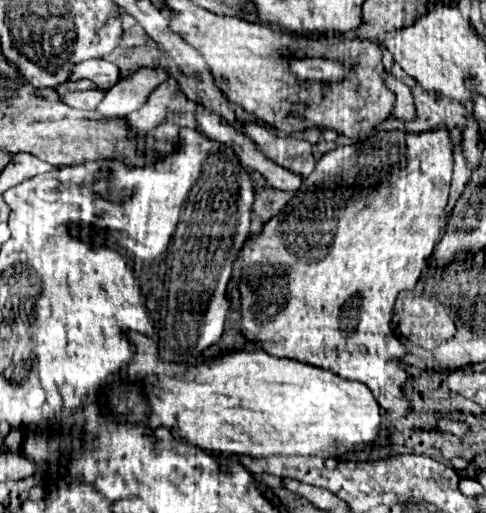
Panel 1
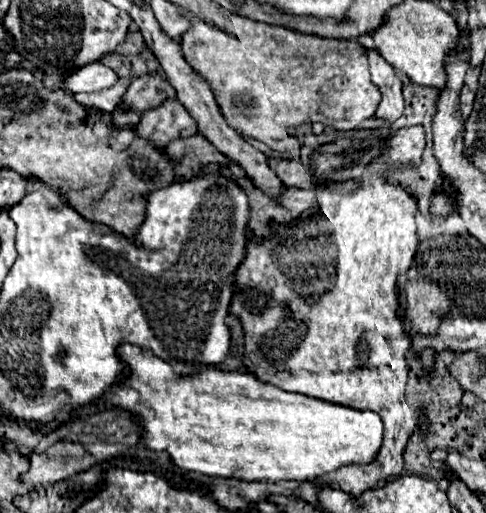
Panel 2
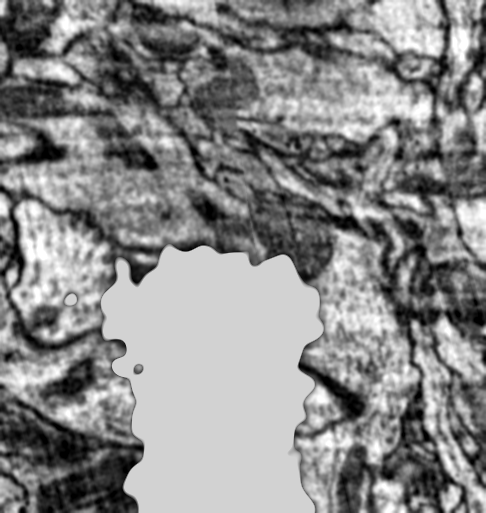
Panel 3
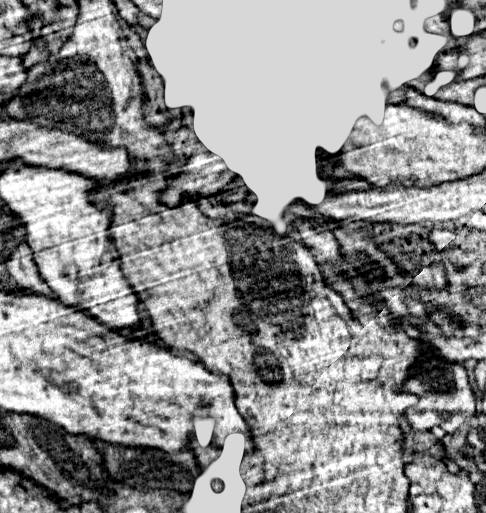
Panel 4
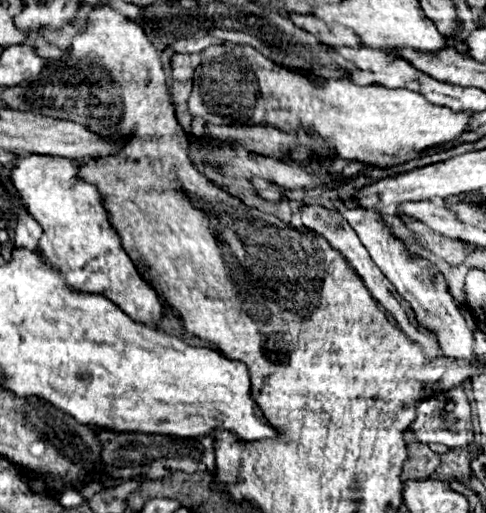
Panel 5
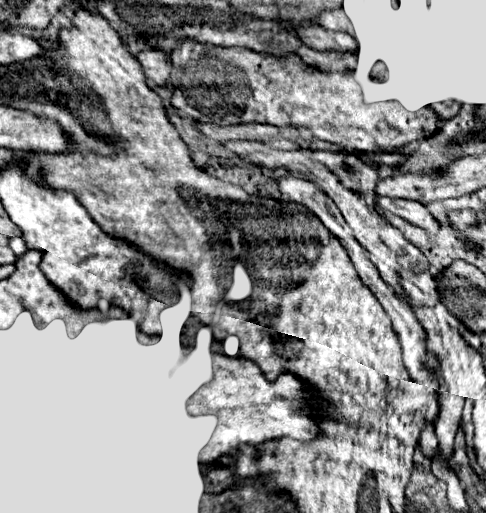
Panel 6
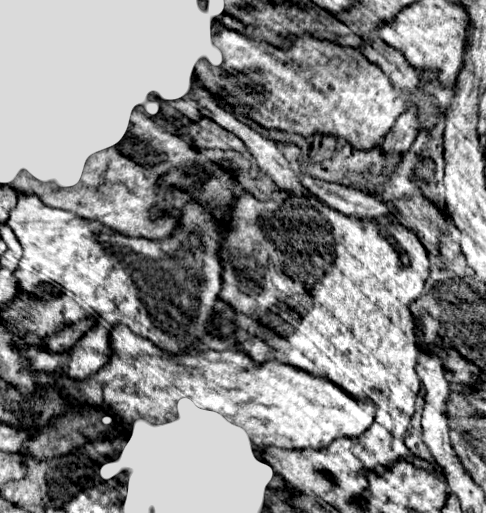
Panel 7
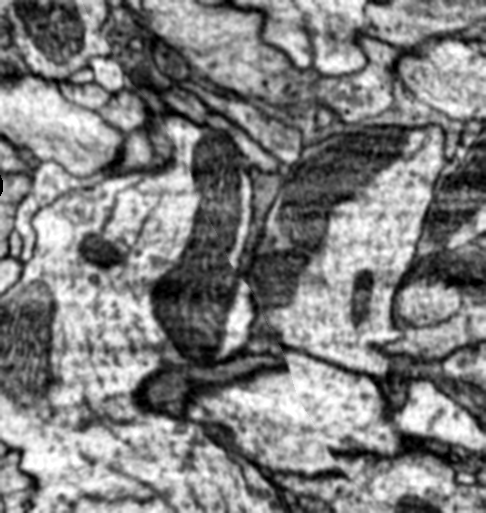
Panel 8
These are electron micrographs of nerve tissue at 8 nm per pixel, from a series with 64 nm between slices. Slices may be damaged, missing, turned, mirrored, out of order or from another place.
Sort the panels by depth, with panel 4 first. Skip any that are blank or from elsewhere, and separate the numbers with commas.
4, 5, 6, 3, 7, 2, 1, 8

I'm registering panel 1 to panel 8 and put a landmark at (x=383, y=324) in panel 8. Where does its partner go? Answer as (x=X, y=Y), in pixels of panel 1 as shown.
(x=377, y=338)

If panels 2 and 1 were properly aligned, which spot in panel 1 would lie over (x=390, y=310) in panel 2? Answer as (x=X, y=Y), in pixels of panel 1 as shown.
(x=390, y=317)

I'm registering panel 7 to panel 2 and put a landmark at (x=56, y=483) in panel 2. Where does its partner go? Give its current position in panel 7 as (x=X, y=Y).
(x=42, y=470)

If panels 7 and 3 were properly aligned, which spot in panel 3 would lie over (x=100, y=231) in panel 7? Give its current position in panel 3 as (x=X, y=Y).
(x=101, y=240)

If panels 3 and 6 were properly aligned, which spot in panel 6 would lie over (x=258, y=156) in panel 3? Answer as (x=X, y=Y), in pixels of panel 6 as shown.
(x=256, y=161)

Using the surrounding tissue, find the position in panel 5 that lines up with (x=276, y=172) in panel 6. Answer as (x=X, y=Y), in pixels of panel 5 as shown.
(x=286, y=191)

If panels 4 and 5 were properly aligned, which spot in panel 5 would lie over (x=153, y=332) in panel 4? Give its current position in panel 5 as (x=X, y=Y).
(x=168, y=321)

